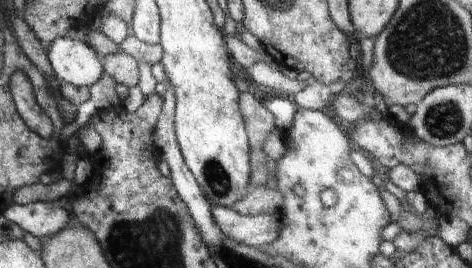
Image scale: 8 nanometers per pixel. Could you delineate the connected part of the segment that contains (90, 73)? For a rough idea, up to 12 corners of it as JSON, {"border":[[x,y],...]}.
{"border":[[60,37],[47,47],[54,76],[77,88],[104,74],[87,43]]}

